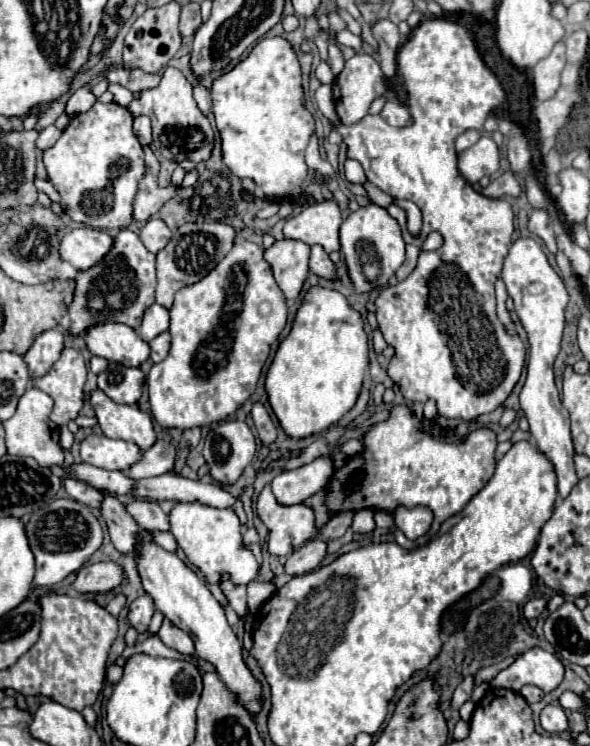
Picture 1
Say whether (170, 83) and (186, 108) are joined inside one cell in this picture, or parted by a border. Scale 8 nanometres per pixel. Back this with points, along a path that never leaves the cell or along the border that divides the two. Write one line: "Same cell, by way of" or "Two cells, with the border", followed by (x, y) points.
Same cell, by way of (186, 101)

